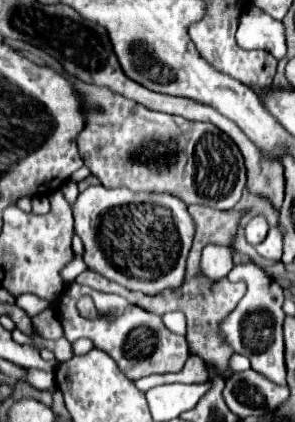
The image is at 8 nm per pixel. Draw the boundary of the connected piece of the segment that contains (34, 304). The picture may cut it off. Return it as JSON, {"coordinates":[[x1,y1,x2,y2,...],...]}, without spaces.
{"coordinates":[[27,293,21,295,21,297,17,297,17,305,19,305,23,311,27,311,29,317,35,317,35,315,41,313,43,309,51,307,49,301,45,301,45,299,37,299,35,295,27,295]]}

